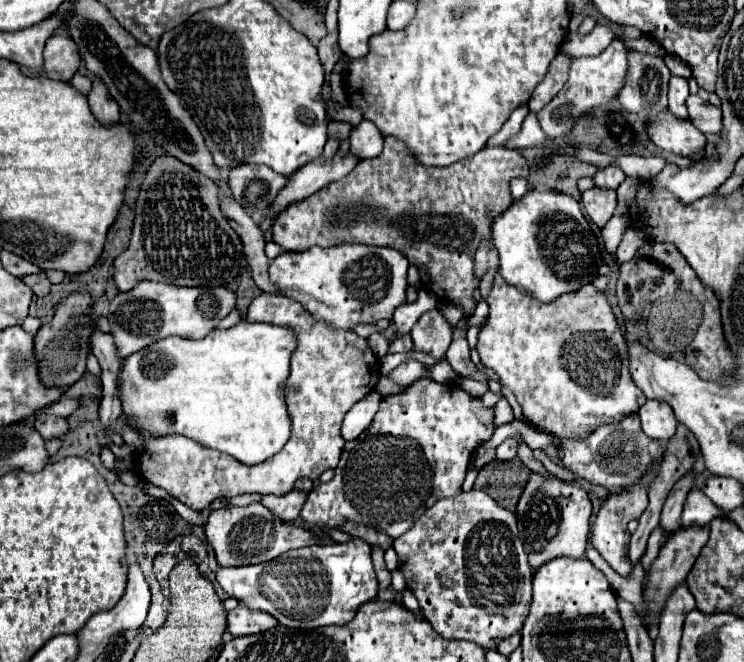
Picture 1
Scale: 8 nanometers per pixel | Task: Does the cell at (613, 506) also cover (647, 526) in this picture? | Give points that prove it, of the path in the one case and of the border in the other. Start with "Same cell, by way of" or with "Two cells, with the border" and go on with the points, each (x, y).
Two cells, with the border (639, 520), (639, 518), (642, 516), (642, 513), (644, 513), (644, 511), (648, 508), (648, 487), (651, 483), (651, 480), (655, 477), (654, 473)

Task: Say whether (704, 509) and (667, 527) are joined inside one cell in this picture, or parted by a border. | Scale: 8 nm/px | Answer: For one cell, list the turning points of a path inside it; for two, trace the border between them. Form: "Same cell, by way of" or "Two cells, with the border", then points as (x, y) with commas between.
Two cells, with the border (682, 528), (683, 506), (686, 497), (688, 496), (688, 493), (691, 491), (692, 488)

